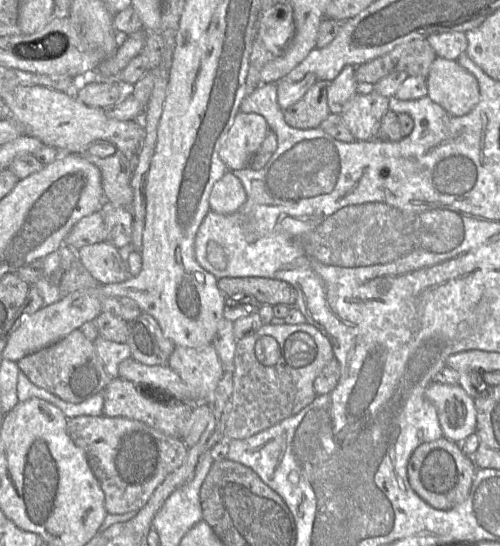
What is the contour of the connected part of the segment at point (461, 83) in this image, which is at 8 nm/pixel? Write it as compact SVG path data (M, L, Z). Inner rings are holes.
M437 56L426 85L427 96L452 116L466 115L480 100L477 79L456 60Z

